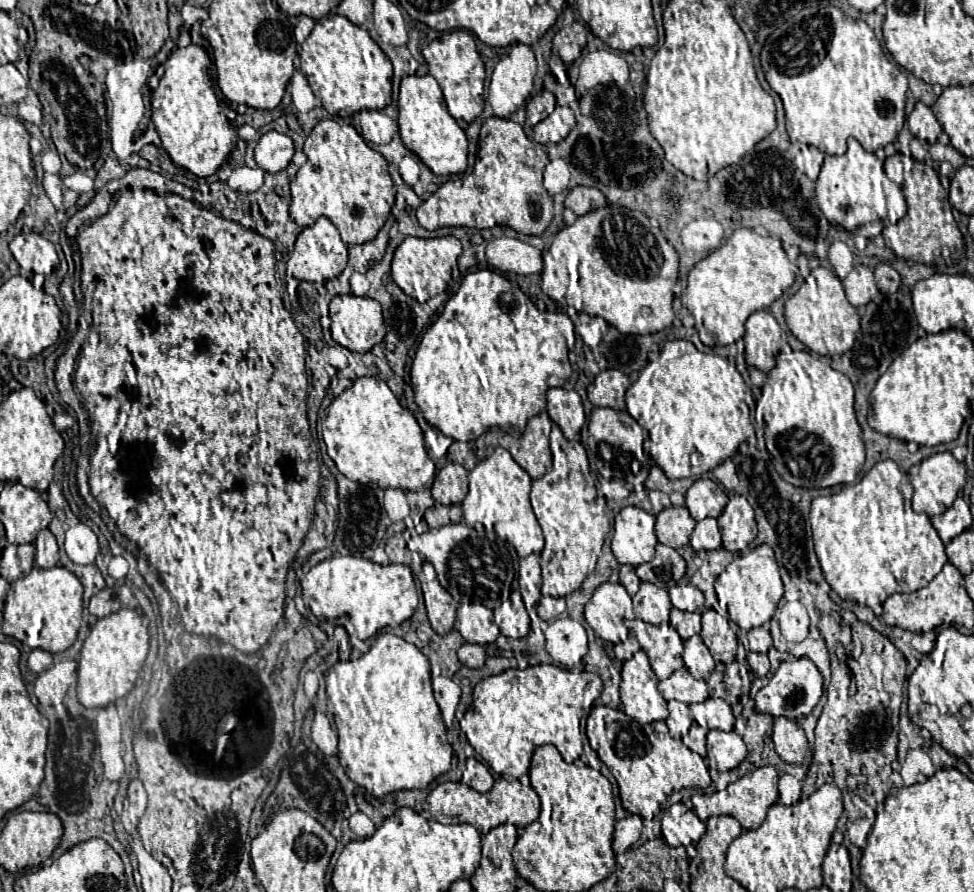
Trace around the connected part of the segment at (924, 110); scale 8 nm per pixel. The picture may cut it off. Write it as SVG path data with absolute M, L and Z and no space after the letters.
M921 102L915 104L913 112L907 116L907 126L911 134L923 144L935 144L941 134L941 124L937 122L933 110Z

